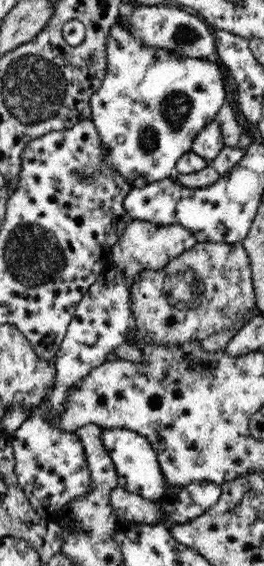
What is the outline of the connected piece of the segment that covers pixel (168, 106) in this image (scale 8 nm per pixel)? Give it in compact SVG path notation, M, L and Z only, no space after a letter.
M119 19L116 21L116 25L112 29L110 29L110 37L108 37L108 45L106 45L106 57L108 60L108 73L106 73L106 79L102 81L104 85L100 87L100 91L96 93L96 95L92 95L90 97L90 106L91 106L91 113L90 113L90 121L96 126L96 129L98 130L98 139L100 142L101 147L101 154L103 157L105 157L105 165L113 171L113 173L118 173L121 175L126 181L130 184L130 187L133 187L134 189L142 189L142 187L146 187L146 185L156 182L156 181L162 181L162 179L168 179L174 176L174 173L179 173L179 175L190 175L190 173L196 173L197 171L200 171L201 169L204 169L207 166L207 163L200 157L198 157L194 152L191 151L191 145L194 143L194 139L196 139L196 135L202 131L202 129L206 129L212 121L217 119L217 115L220 112L220 109L227 103L226 97L224 96L224 84L222 84L222 81L224 79L222 78L222 71L220 70L222 68L222 64L217 60L208 60L208 59L192 59L191 57L182 57L181 55L174 55L173 53L169 53L169 51L162 51L161 49L146 49L137 39L133 39L133 35L129 33L129 31L126 31L125 29L122 29L117 23L119 22Z

